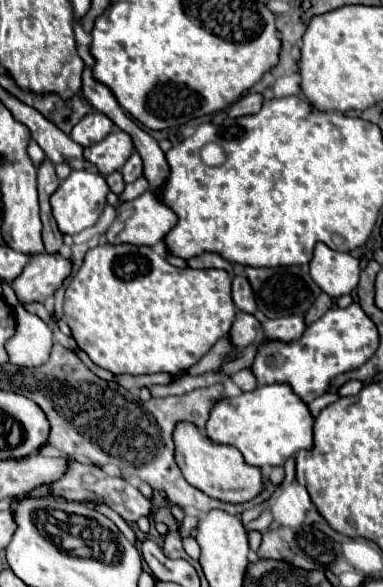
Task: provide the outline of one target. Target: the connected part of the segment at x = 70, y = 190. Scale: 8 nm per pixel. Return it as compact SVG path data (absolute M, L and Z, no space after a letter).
M72 171L58 187L58 191L52 195L50 203L52 203L52 211L54 211L54 219L58 223L58 229L62 233L80 233L88 227L92 227L98 221L98 213L106 207L106 195L108 195L108 185L104 181L104 177L98 171Z

